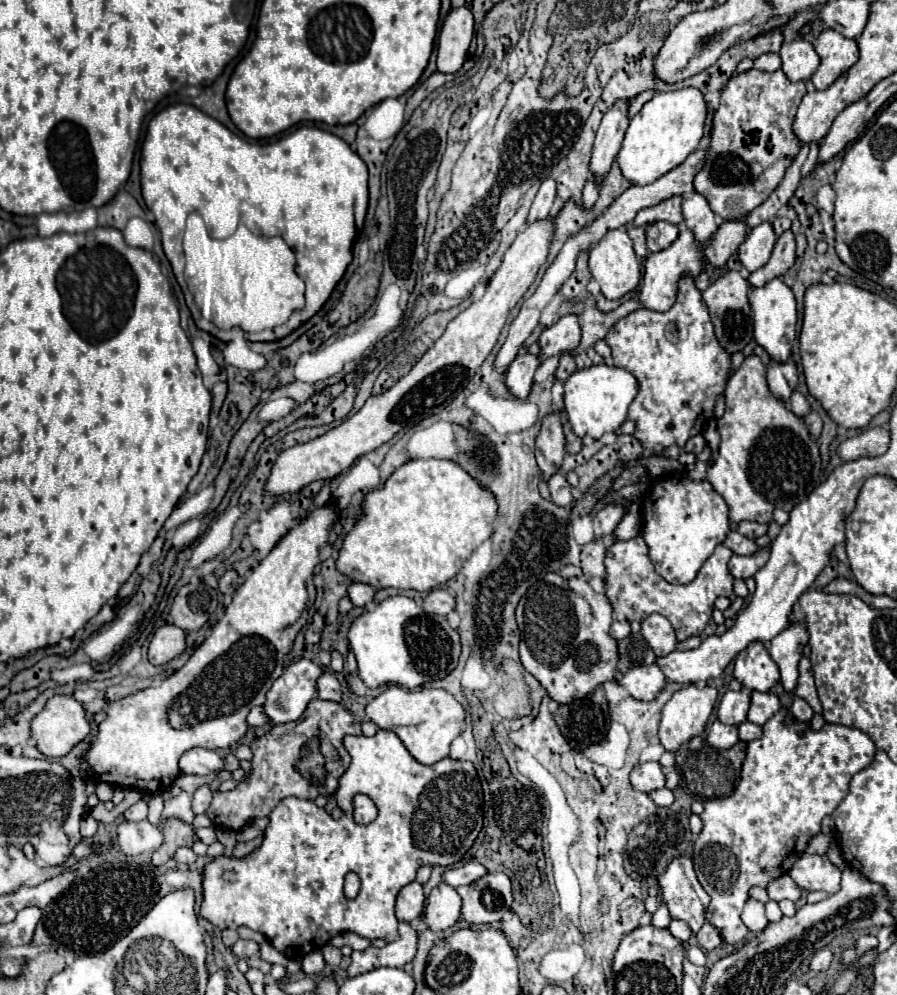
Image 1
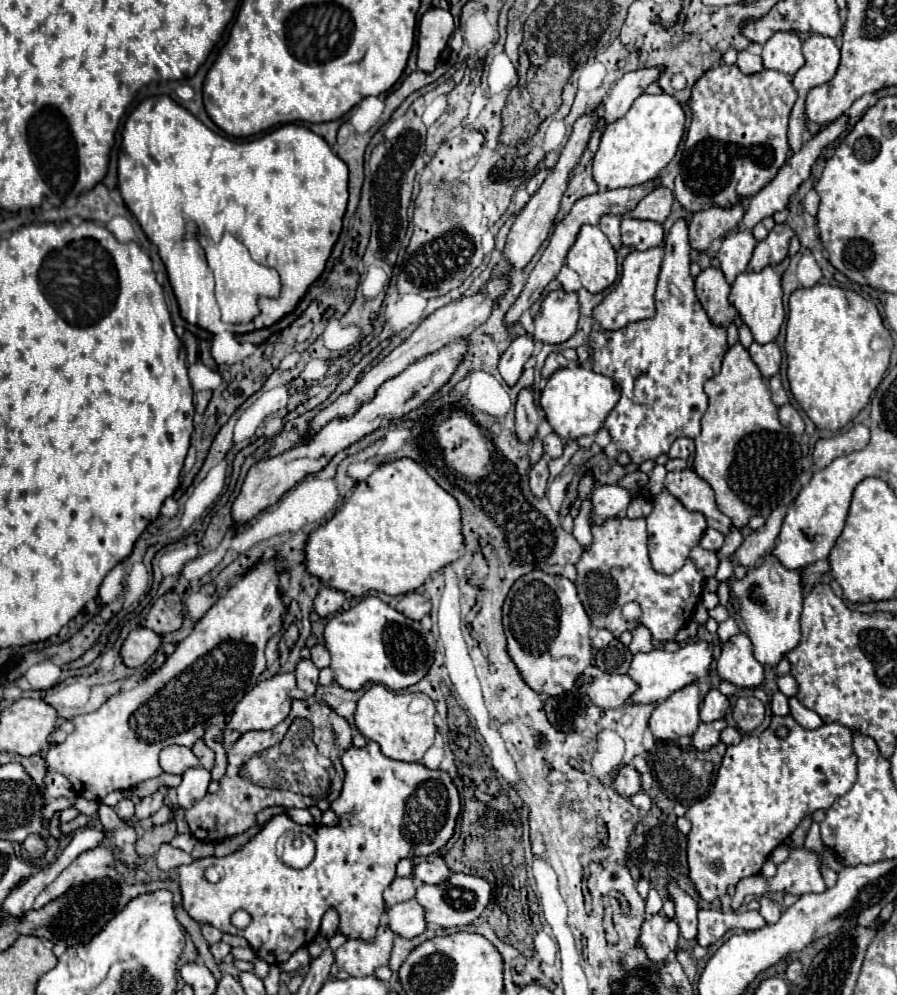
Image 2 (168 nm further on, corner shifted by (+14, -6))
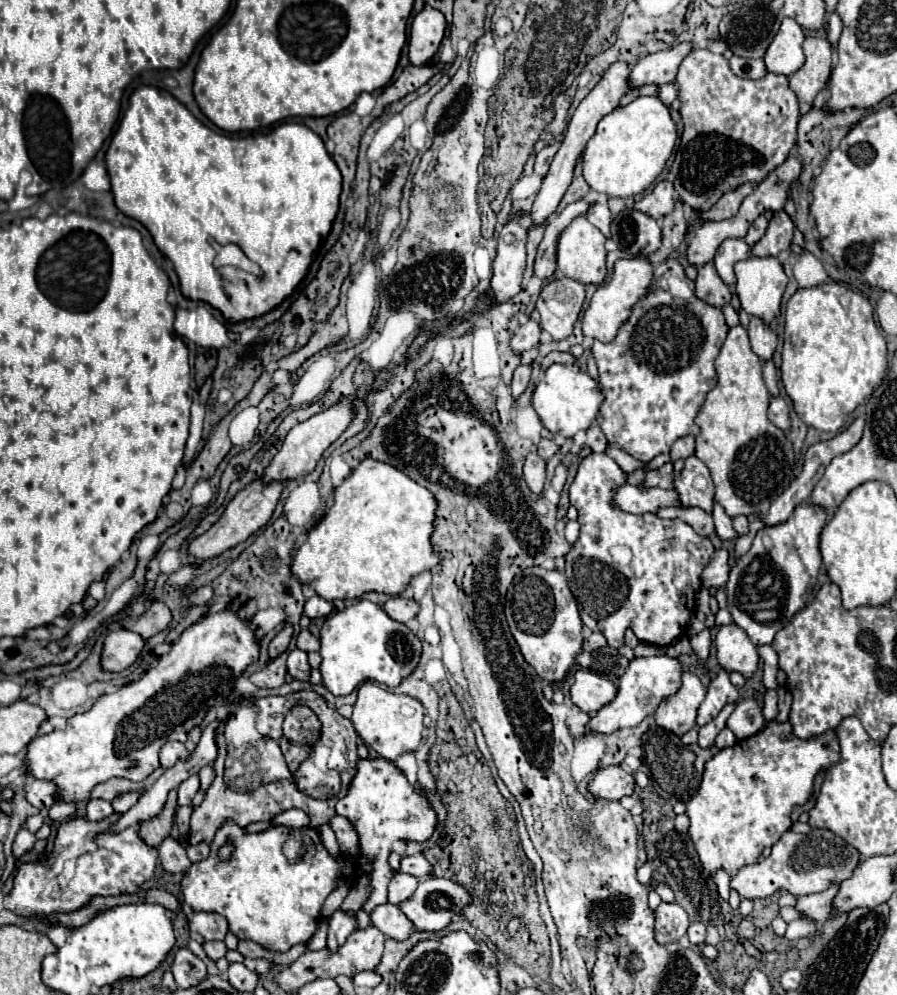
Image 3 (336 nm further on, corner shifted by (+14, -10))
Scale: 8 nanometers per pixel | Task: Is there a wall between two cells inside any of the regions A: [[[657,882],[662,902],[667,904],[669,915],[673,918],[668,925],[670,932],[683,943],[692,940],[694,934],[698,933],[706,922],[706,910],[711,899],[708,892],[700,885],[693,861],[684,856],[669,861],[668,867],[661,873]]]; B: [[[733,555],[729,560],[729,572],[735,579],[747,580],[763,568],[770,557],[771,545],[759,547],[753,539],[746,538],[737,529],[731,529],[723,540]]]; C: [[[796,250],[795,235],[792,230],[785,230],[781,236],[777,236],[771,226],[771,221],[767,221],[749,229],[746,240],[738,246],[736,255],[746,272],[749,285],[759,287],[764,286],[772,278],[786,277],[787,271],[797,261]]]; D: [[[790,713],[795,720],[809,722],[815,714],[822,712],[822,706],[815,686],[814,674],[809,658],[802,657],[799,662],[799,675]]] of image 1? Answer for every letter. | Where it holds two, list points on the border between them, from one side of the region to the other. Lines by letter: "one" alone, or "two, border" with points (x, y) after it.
A: two, border (673, 919), (682, 919), (694, 933)
B: two, border (759, 547), (753, 553), (747, 555), (733, 554)
C: two, border (777, 236), (767, 261), (757, 269), (746, 274)
D: two, border (794, 695), (801, 697), (815, 713)

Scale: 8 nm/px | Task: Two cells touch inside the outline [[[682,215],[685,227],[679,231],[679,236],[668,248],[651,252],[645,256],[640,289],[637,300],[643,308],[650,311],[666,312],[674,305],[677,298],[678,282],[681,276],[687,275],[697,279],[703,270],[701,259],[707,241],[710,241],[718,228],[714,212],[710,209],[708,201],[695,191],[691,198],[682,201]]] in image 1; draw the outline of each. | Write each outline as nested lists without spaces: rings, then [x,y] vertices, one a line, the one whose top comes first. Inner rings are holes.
[[[695,191],[691,198],[682,201],[684,225],[693,232],[696,243],[707,243],[716,232],[718,224],[708,201]]]
[[[684,227],[679,231],[678,238],[668,248],[659,250],[659,252],[651,252],[645,256],[646,262],[642,270],[640,292],[636,298],[643,308],[656,312],[668,311],[676,302],[680,277],[687,275],[697,279],[701,274],[704,248],[706,248],[706,243],[696,243],[693,232]]]

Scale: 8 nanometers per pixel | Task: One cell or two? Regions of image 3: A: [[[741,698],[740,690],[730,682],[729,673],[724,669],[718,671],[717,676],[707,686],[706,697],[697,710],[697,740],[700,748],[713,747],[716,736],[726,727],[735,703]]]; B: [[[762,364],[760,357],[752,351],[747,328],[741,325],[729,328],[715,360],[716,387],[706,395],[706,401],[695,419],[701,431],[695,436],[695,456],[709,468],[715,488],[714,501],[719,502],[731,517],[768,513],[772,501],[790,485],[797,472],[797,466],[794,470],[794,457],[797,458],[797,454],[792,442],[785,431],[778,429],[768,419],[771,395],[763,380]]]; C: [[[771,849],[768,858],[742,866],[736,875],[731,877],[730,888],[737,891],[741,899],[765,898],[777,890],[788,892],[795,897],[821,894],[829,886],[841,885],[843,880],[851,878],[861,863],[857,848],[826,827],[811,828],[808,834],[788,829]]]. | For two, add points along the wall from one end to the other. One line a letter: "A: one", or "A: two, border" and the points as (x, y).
A: two, border (734, 705), (728, 703), (711, 720), (699, 727)
B: one
C: one

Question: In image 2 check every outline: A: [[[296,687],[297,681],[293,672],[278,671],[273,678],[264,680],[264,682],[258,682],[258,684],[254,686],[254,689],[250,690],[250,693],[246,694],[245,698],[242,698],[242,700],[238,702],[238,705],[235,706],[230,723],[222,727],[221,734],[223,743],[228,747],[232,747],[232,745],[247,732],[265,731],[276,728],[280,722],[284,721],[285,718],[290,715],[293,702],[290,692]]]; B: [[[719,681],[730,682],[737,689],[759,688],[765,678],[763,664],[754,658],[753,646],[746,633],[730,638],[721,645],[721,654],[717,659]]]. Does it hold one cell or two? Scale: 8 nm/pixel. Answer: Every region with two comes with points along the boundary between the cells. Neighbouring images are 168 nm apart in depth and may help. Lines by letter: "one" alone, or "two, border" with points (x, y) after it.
A: one
B: one

